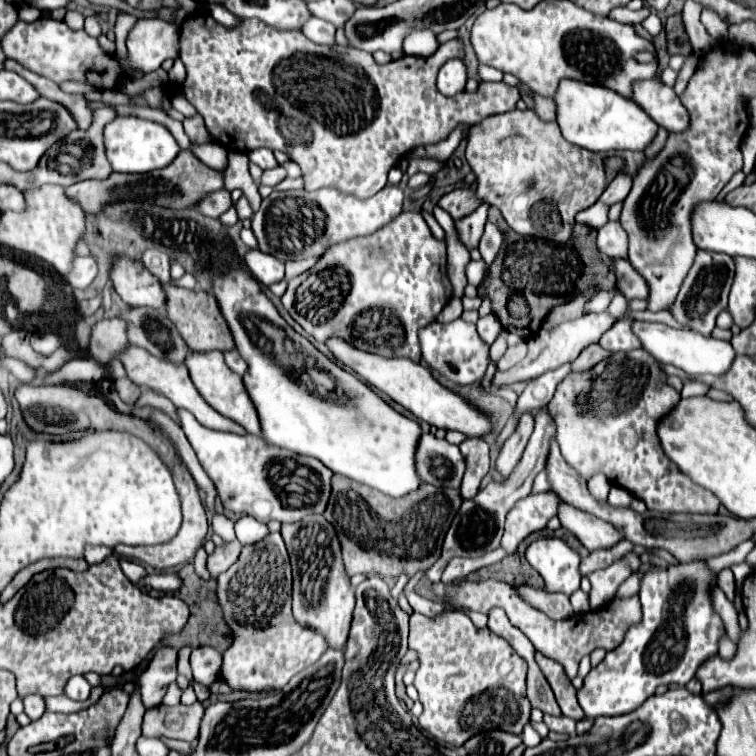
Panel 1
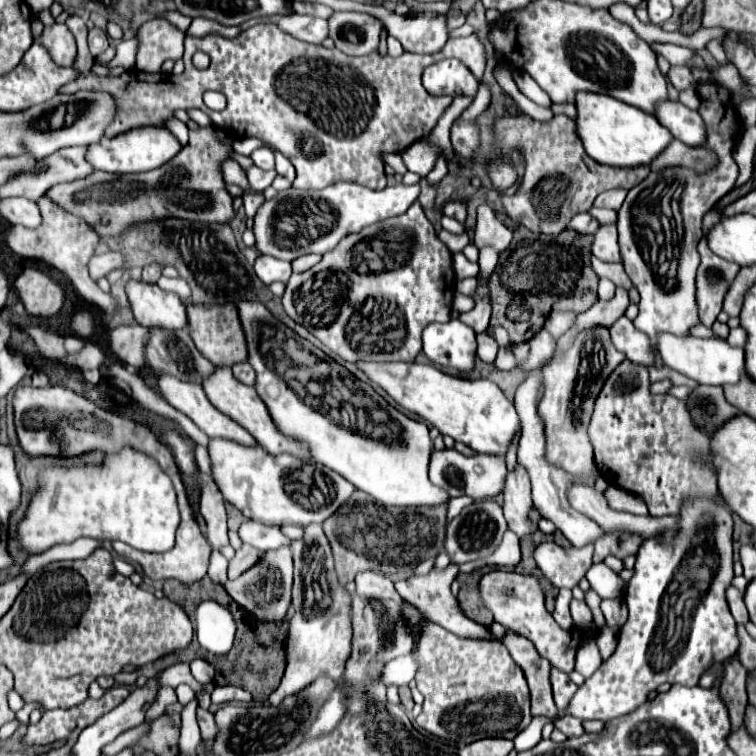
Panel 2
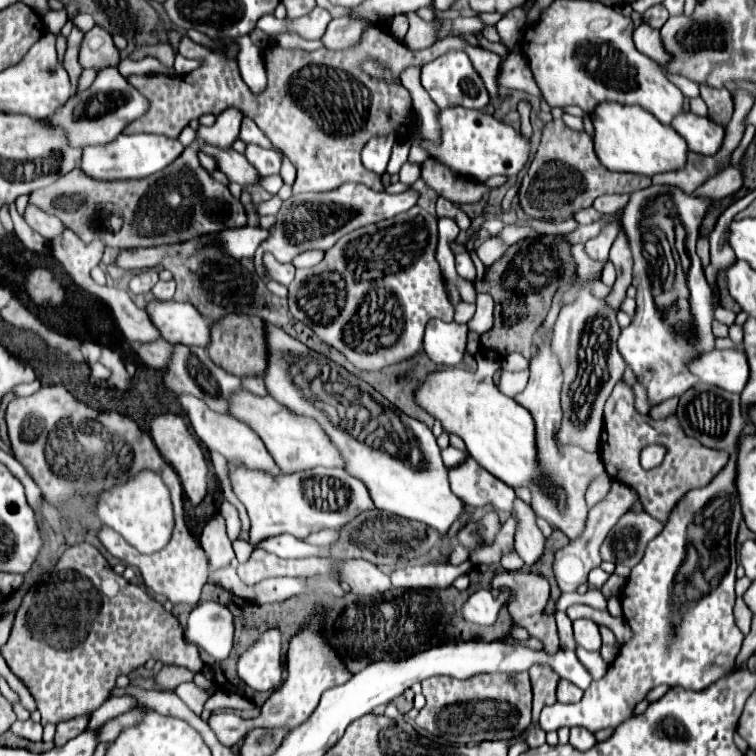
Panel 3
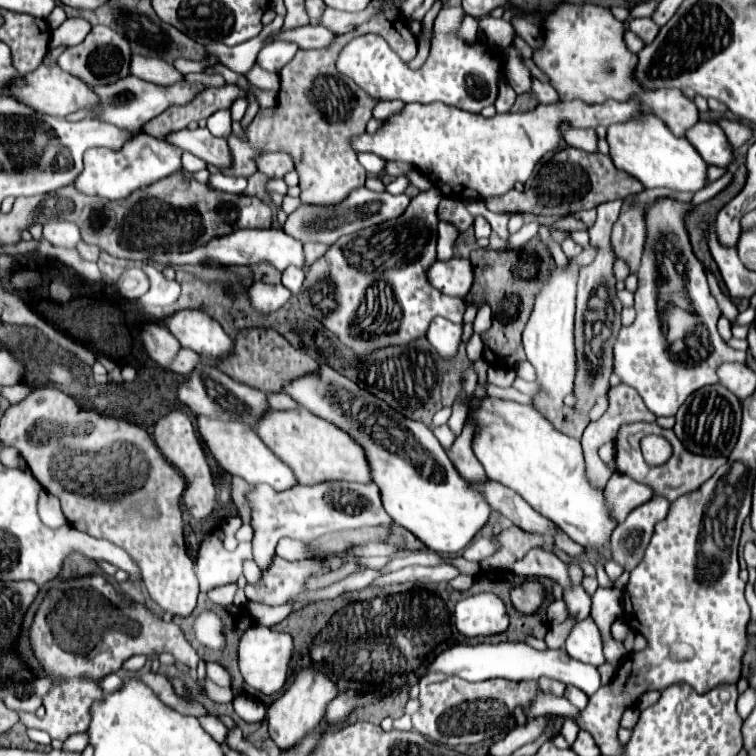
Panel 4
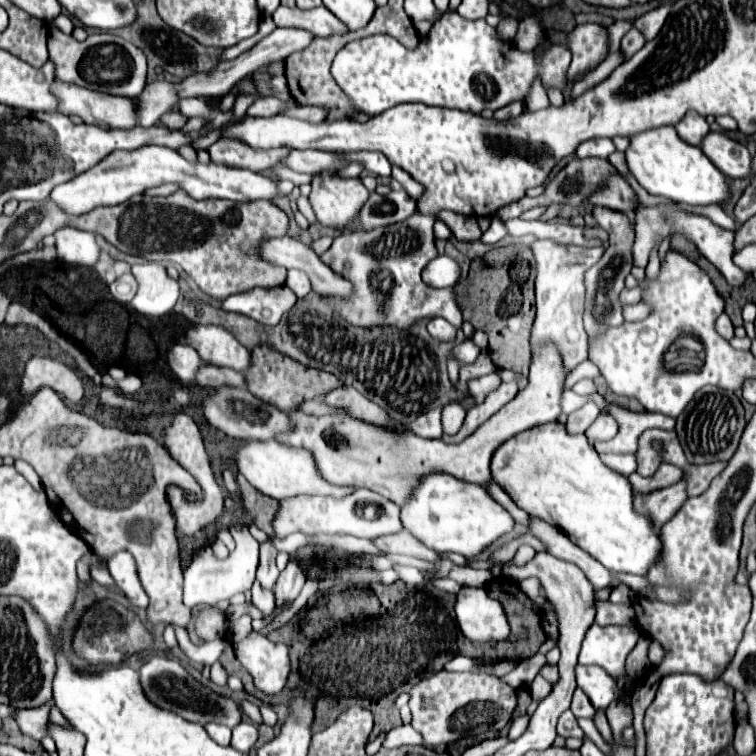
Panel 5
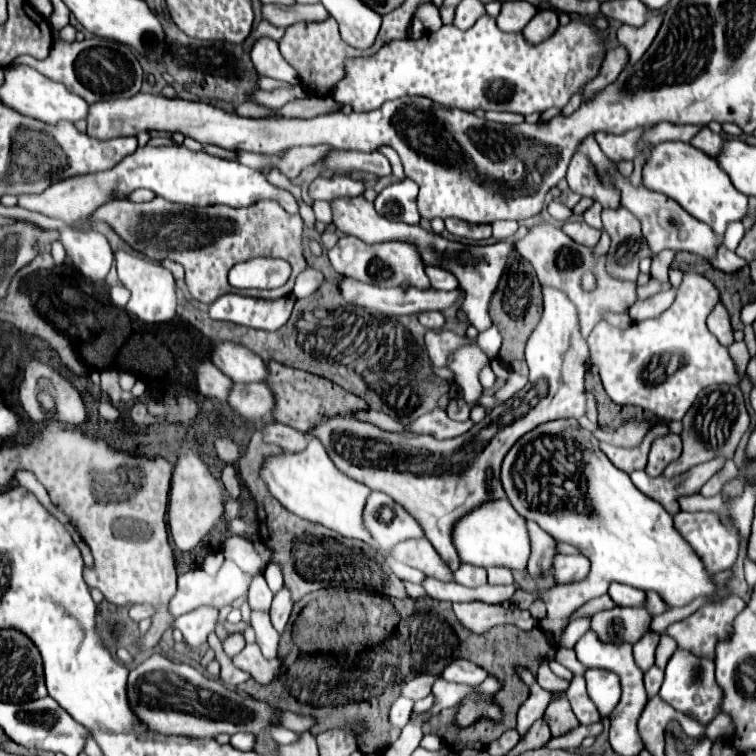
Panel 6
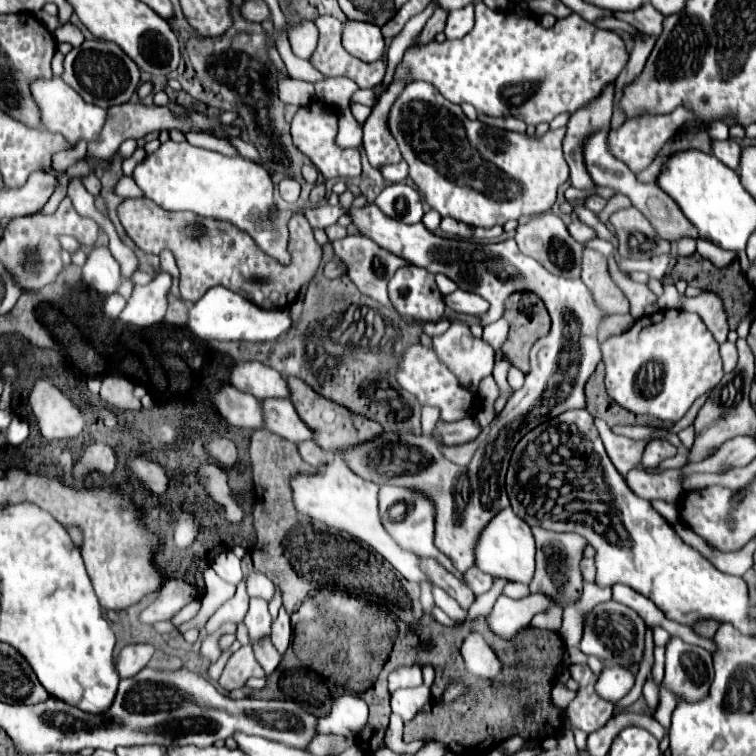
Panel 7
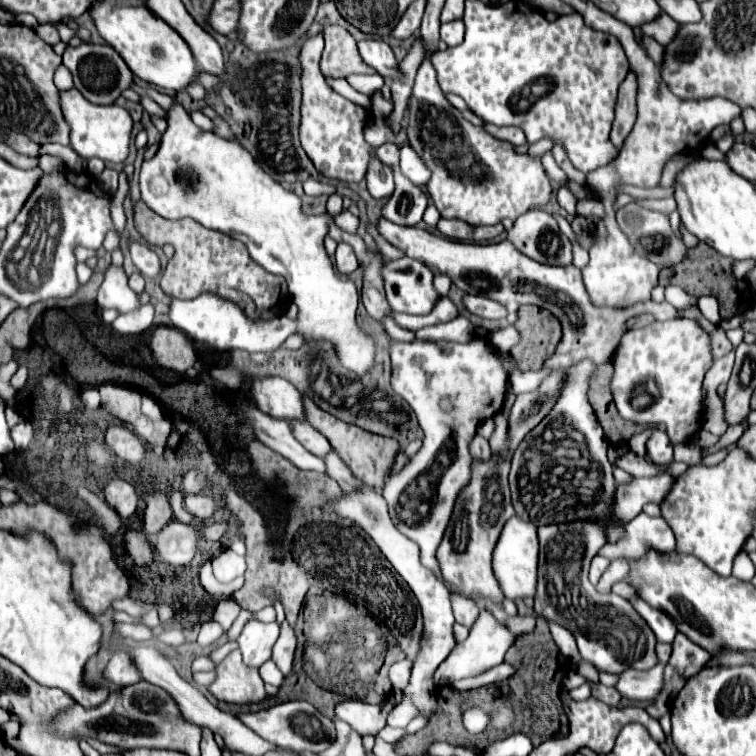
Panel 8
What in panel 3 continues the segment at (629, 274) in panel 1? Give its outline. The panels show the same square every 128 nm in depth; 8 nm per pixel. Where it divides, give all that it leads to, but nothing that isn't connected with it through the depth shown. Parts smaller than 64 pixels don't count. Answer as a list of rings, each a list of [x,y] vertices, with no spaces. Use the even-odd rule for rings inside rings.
[[[582,244],[572,246],[572,258],[574,258],[574,262],[576,262],[576,272],[578,272],[578,276],[588,276],[590,272],[592,272],[592,274],[598,274],[598,272],[604,268],[602,262],[596,262],[596,260],[592,260],[592,258],[586,256]]]

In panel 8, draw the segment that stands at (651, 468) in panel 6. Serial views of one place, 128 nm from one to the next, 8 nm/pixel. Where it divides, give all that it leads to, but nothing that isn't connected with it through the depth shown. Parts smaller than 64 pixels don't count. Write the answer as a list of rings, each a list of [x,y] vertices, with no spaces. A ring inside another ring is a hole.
[[[652,428],[652,434],[646,442],[646,452],[654,464],[670,464],[672,462],[672,444],[662,428]]]

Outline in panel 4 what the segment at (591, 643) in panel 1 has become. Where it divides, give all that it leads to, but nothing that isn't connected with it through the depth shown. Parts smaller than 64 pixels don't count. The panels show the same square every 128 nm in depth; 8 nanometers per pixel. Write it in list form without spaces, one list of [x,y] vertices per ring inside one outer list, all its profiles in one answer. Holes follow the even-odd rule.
[[[526,582],[520,588],[514,588],[510,592],[510,598],[512,598],[514,606],[520,612],[530,614],[530,612],[534,612],[540,606],[540,602],[542,602],[542,590],[544,588],[542,588],[540,582]]]

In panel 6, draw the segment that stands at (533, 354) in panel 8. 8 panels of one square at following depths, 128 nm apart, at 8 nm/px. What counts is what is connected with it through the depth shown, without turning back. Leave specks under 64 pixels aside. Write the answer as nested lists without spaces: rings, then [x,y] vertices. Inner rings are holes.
[[[514,252],[514,256],[510,258],[506,274],[502,276],[500,286],[496,288],[496,292],[492,296],[490,316],[492,316],[494,324],[498,324],[502,338],[504,338],[498,358],[502,362],[506,362],[514,372],[528,376],[528,366],[524,360],[524,346],[526,346],[526,340],[530,338],[532,330],[538,326],[538,322],[542,318],[542,292],[540,292],[540,282],[534,276],[534,268],[530,266],[528,260],[522,260],[522,256],[518,252]]]

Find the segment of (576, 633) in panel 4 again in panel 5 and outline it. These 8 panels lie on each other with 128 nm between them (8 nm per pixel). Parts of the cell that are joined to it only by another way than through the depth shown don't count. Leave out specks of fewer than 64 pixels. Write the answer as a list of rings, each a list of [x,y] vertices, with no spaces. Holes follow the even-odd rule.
[[[592,624],[582,642],[582,650],[578,656],[578,664],[582,666],[600,666],[604,668],[622,690],[622,700],[630,704],[634,680],[626,676],[626,656],[632,652],[640,632],[638,628],[602,628]]]

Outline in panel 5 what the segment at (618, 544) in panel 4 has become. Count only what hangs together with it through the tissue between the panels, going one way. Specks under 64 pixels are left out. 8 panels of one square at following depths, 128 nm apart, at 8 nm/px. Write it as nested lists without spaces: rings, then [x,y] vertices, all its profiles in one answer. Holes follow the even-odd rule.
[[[682,478],[680,482],[676,482],[668,488],[634,496],[634,506],[640,512],[648,514],[656,526],[662,526],[678,512],[678,508],[682,508],[686,498],[688,498],[686,496],[686,480]]]

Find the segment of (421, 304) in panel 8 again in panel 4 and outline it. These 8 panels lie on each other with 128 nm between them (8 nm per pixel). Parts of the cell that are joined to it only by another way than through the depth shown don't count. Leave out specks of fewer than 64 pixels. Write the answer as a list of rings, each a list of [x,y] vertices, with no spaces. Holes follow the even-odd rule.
[[[434,318],[426,332],[426,338],[440,356],[452,358],[462,338],[462,324],[454,324],[446,318]]]

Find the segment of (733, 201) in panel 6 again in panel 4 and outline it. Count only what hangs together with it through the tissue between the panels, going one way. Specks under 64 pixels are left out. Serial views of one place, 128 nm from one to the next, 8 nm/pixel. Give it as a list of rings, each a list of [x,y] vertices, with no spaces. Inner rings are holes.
[[[642,116],[624,124],[608,128],[610,156],[616,168],[628,172],[644,184],[644,188],[670,188],[676,192],[700,192],[708,186],[708,166],[696,148],[686,140],[670,132],[670,128],[658,116]]]

